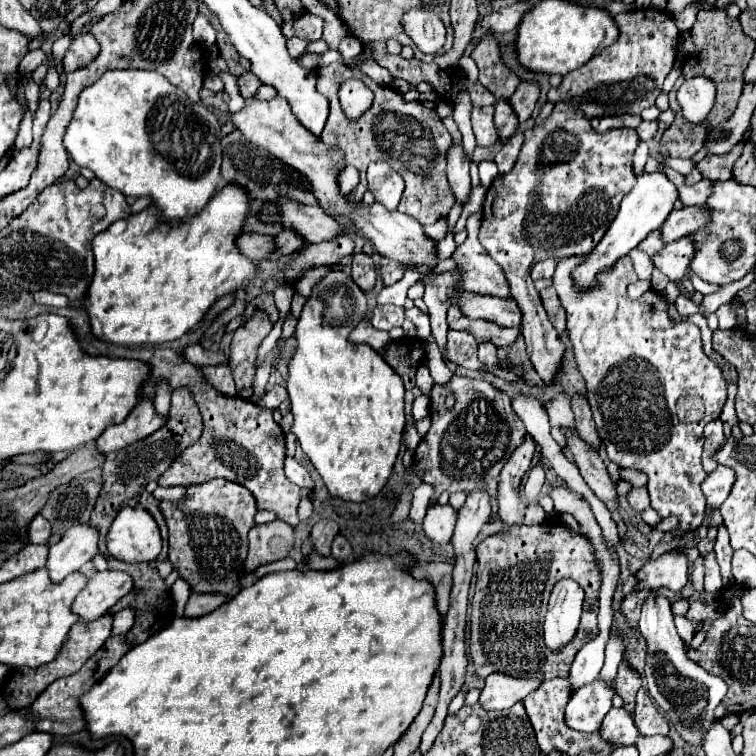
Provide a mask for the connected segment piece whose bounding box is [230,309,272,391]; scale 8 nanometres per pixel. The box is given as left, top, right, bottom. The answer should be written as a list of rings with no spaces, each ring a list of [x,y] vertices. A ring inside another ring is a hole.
[[[256,309],[256,313],[252,315],[250,321],[246,321],[246,325],[236,329],[230,343],[230,369],[238,391],[254,383],[258,347],[264,341],[264,337],[270,333],[270,329],[272,329],[272,321],[260,309]]]

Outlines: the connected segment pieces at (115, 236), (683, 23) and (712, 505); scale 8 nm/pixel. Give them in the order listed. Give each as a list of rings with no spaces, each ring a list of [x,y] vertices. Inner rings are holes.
[[[222,187],[210,203],[194,215],[190,221],[180,225],[162,223],[156,217],[156,207],[150,205],[138,215],[120,219],[112,223],[104,233],[98,233],[92,241],[94,251],[94,279],[88,285],[88,295],[84,297],[84,307],[90,317],[90,329],[96,339],[114,345],[146,345],[146,343],[168,343],[180,339],[188,329],[192,329],[206,311],[226,293],[238,291],[248,283],[258,269],[250,259],[246,259],[234,245],[236,235],[242,231],[244,219],[250,211],[248,193],[240,187]]]
[[[688,5],[684,11],[680,11],[678,15],[674,15],[674,23],[676,23],[680,35],[684,35],[684,31],[688,31],[694,25],[696,13],[698,13],[698,9],[694,5]]]
[[[720,465],[712,473],[708,473],[704,483],[700,485],[706,497],[706,525],[708,527],[720,527],[720,523],[716,523],[716,509],[720,509],[724,499],[730,495],[732,483],[734,483],[732,469]]]

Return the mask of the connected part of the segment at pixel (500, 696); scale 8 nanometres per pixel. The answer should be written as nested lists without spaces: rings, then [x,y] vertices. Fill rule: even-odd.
[[[492,673],[486,679],[486,687],[480,695],[480,705],[486,711],[510,709],[514,703],[522,701],[526,695],[534,693],[540,687],[538,679],[518,679],[502,673]]]

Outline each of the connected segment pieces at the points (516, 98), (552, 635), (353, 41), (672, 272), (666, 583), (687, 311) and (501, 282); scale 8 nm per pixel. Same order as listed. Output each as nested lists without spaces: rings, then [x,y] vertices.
[[[520,83],[520,87],[510,97],[510,105],[520,123],[526,123],[532,117],[538,95],[540,95],[540,89],[536,83]]]
[[[560,579],[554,585],[544,619],[544,643],[550,651],[560,651],[574,639],[584,597],[584,590],[572,579]]]
[[[350,35],[350,37],[344,37],[344,39],[342,39],[342,43],[340,43],[340,47],[338,47],[336,51],[342,55],[344,61],[350,61],[350,59],[354,59],[356,55],[360,55],[362,49],[364,49],[362,43],[360,43],[356,37]]]
[[[682,237],[678,241],[664,245],[664,249],[652,257],[652,263],[664,275],[676,281],[676,279],[682,279],[690,269],[692,255],[694,255],[694,243],[690,241],[690,237]]]
[[[670,551],[658,557],[656,561],[648,561],[638,573],[636,573],[638,585],[632,589],[642,591],[658,591],[660,587],[668,587],[674,593],[680,593],[684,585],[688,583],[688,561],[682,551]]]
[[[681,294],[675,301],[675,306],[680,314],[683,315],[693,315],[698,313],[699,306],[692,302],[684,294]]]
[[[474,213],[466,221],[468,239],[456,247],[452,259],[458,271],[464,271],[464,279],[460,279],[460,289],[474,291],[480,295],[498,295],[502,299],[510,297],[508,283],[500,265],[484,251],[478,241],[478,229],[482,223],[482,213]]]

